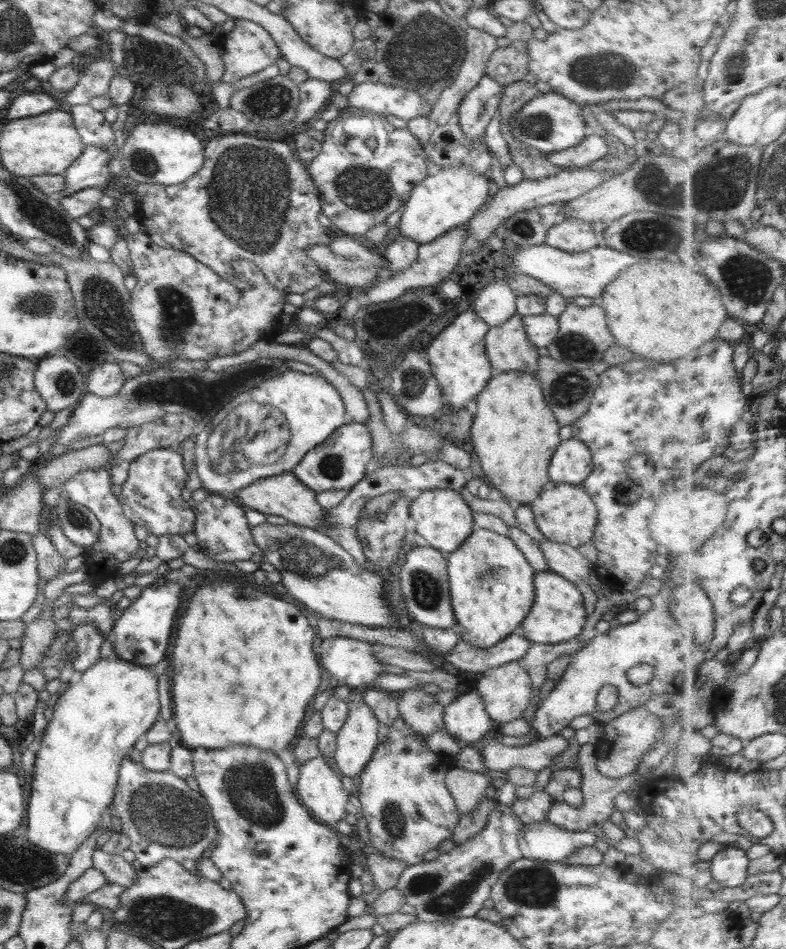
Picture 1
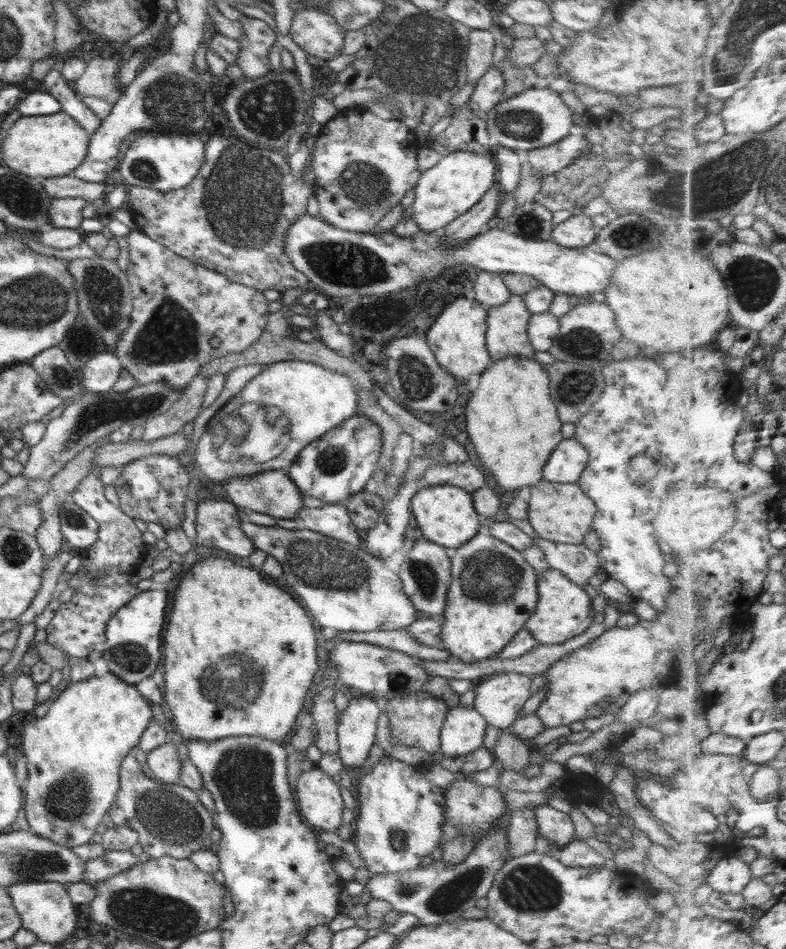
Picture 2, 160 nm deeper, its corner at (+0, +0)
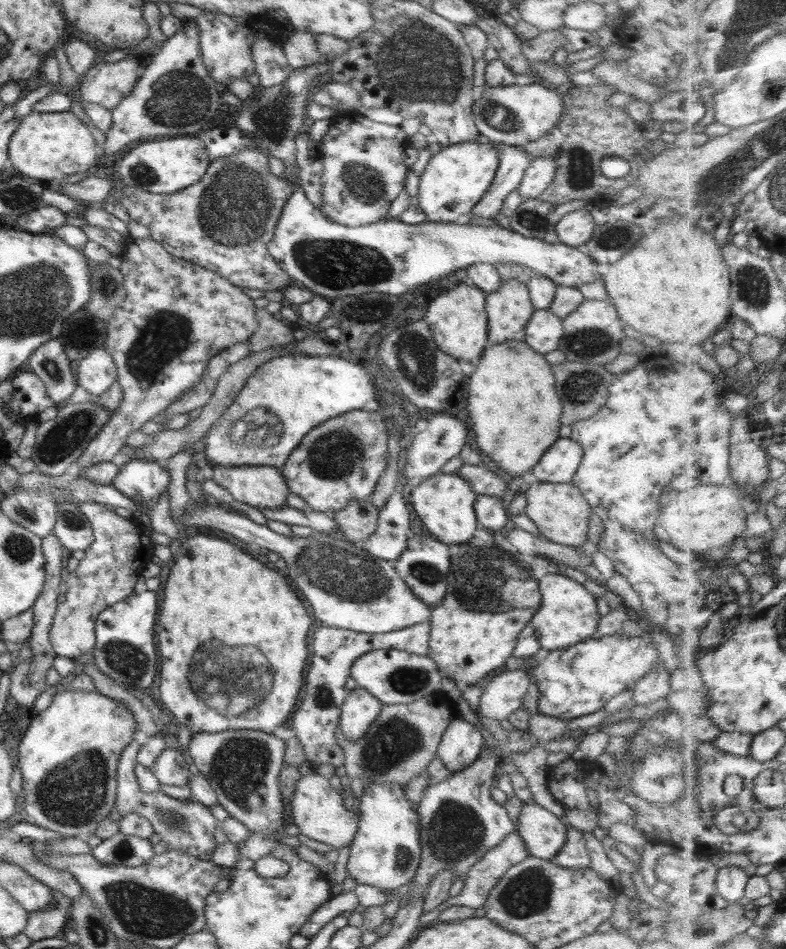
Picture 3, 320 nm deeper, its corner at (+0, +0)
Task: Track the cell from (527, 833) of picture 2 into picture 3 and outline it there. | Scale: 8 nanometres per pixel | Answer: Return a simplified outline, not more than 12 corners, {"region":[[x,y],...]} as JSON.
{"region":[[513,830],[465,874],[463,889],[420,911],[421,926],[450,906],[483,908],[491,888],[529,854]]}

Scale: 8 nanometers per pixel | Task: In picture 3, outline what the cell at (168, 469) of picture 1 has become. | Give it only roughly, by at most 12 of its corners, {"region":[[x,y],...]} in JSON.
{"region":[[158,461],[121,462],[111,486],[150,516],[170,475]]}

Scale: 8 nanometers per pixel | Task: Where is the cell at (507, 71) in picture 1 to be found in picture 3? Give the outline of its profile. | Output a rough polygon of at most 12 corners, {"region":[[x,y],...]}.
{"region":[[557,30],[540,31],[522,40],[521,52],[531,61],[551,60],[564,47]]}

